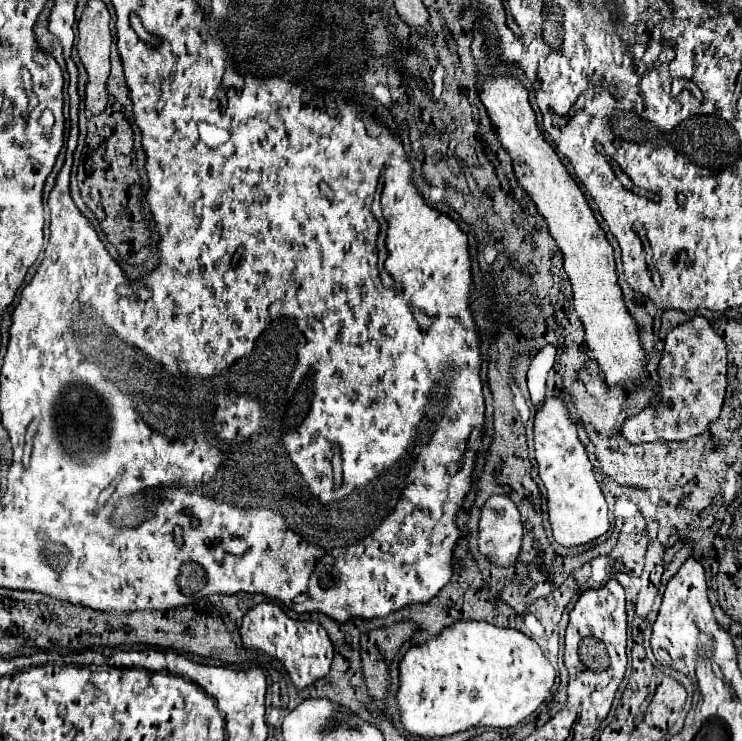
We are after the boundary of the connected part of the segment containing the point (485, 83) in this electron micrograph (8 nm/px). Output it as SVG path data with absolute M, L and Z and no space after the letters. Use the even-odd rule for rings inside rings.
M476 31L474 33L474 43L472 43L472 53L478 59L478 69L482 73L480 77L480 99L488 109L488 115L500 135L502 145L510 151L512 161L514 161L514 171L516 177L520 181L520 185L530 193L530 197L534 199L538 213L542 213L542 217L548 221L550 225L550 233L552 237L558 241L558 247L562 249L564 255L564 269L570 277L572 289L574 289L574 309L578 311L580 321L584 323L586 329L586 343L594 355L594 359L598 361L600 369L606 375L606 383L608 385L616 385L616 383L628 383L628 389L636 389L638 381L644 377L644 351L638 339L638 327L636 323L630 319L630 313L624 307L622 301L622 291L620 285L616 281L616 267L614 267L614 249L610 245L610 241L606 239L606 233L602 231L602 227L598 225L582 189L576 185L576 181L568 175L566 167L562 165L560 157L556 155L554 147L544 141L542 133L537 125L536 115L528 103L528 91L510 77L490 77L490 65L488 65L488 57L484 51L484 37Z

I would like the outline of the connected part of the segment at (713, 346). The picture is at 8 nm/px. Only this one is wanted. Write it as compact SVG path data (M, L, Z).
M692 317L668 331L662 359L658 363L658 401L632 419L622 431L630 443L646 441L686 441L704 433L716 421L726 391L726 347L720 335L704 317Z

